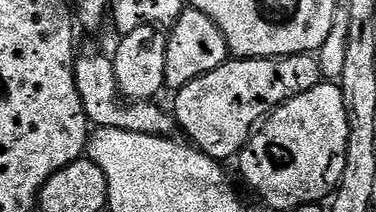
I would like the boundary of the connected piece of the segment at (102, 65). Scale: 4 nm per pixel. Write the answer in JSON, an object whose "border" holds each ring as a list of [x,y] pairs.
{"border":[[[81,53],[76,60],[76,91],[82,100],[82,108],[86,112],[89,123],[93,127],[109,126],[126,132],[142,132],[146,136],[168,136],[174,130],[174,118],[171,113],[163,114],[158,107],[152,106],[151,101],[132,102],[129,104],[122,97],[114,68],[112,58],[104,54]]]}

